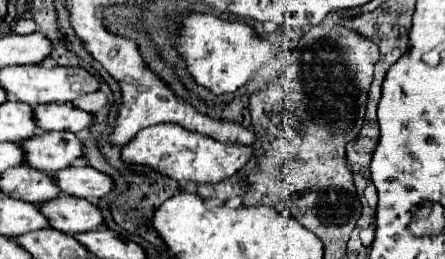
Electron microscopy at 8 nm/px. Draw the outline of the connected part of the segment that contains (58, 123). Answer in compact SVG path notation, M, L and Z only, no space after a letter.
M45 104L35 106L35 120L37 126L45 132L69 130L77 134L95 122L95 114L79 110L73 104Z

